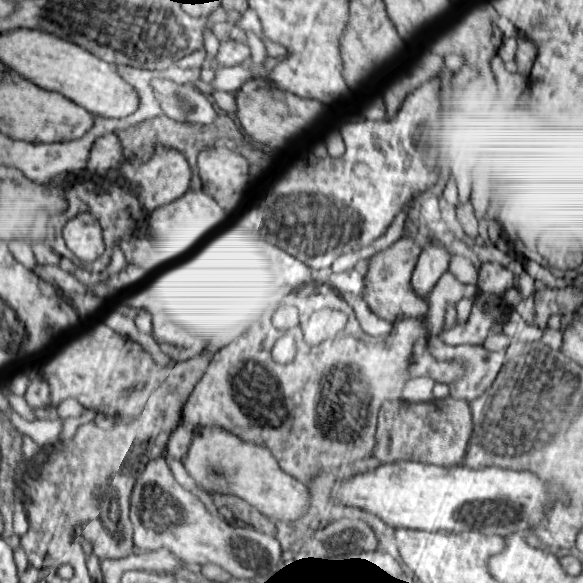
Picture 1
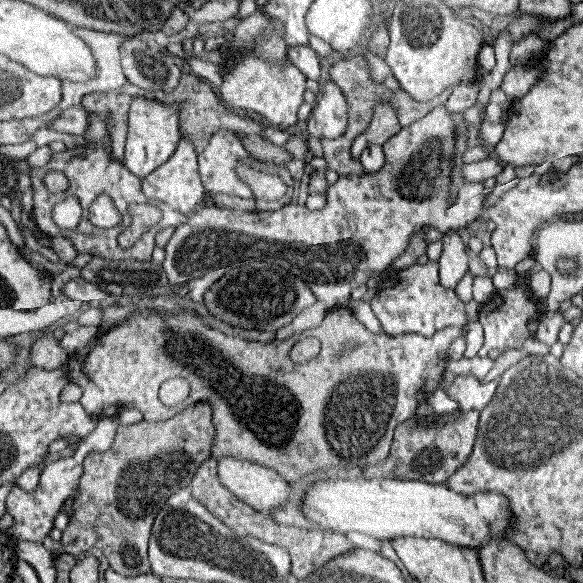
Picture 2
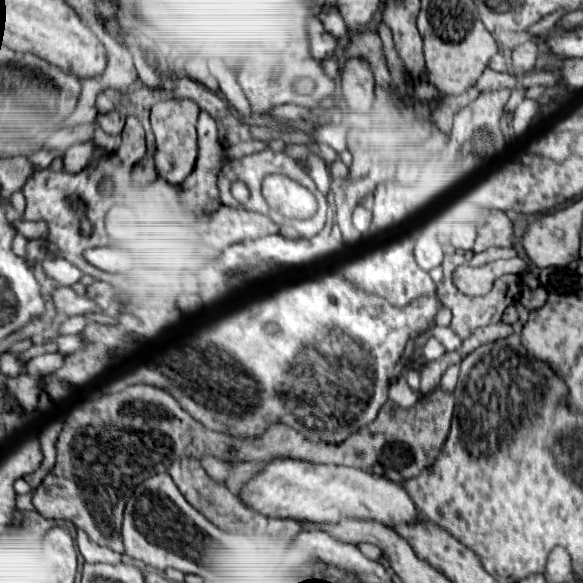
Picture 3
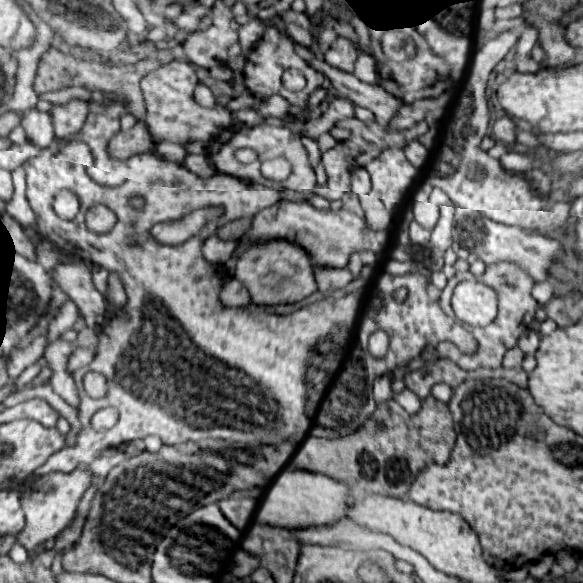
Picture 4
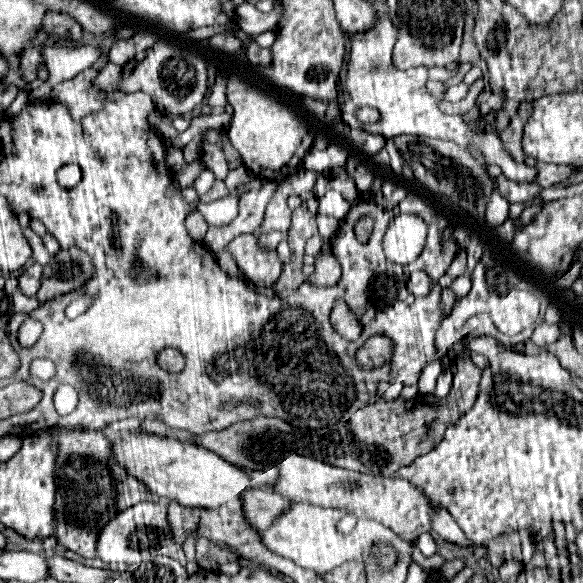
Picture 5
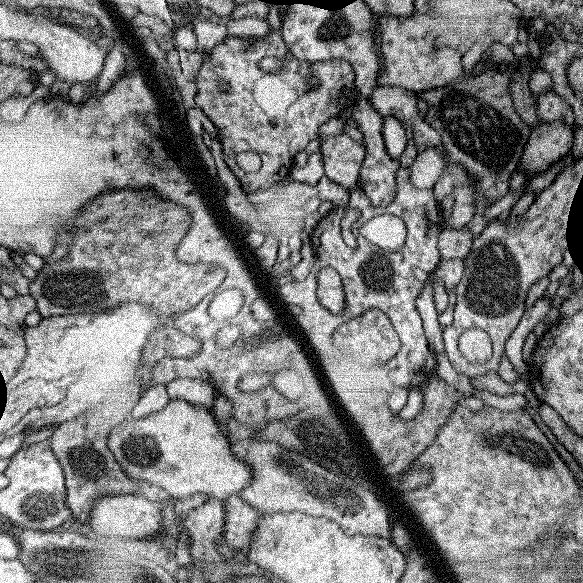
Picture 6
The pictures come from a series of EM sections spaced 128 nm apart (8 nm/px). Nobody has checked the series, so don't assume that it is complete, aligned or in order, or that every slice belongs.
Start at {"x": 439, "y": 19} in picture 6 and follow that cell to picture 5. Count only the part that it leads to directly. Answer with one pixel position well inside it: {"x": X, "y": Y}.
{"x": 405, "y": 108}

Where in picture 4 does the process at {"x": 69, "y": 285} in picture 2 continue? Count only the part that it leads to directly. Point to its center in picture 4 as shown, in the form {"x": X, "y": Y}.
{"x": 75, "y": 280}

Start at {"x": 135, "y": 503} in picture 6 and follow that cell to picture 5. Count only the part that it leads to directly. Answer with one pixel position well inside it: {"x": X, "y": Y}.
{"x": 140, "y": 534}

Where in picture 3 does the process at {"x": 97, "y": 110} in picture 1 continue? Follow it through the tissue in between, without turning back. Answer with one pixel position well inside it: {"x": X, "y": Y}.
{"x": 53, "y": 29}

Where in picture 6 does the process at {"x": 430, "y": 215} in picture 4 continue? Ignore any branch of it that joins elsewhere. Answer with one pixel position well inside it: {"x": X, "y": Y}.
{"x": 428, "y": 166}

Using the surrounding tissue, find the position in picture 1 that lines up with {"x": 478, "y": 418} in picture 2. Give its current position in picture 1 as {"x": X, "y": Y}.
{"x": 467, "y": 401}

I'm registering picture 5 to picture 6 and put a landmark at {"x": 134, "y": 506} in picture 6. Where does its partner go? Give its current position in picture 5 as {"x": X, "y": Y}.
{"x": 118, "y": 513}

